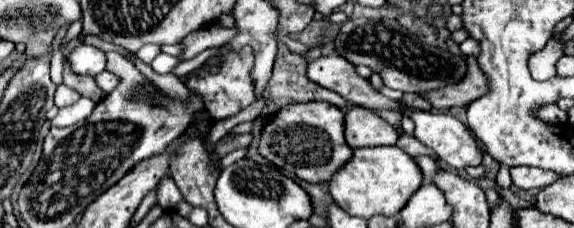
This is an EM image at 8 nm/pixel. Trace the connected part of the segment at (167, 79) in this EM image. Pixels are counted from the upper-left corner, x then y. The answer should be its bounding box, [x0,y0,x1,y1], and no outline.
[126,53,189,100]

